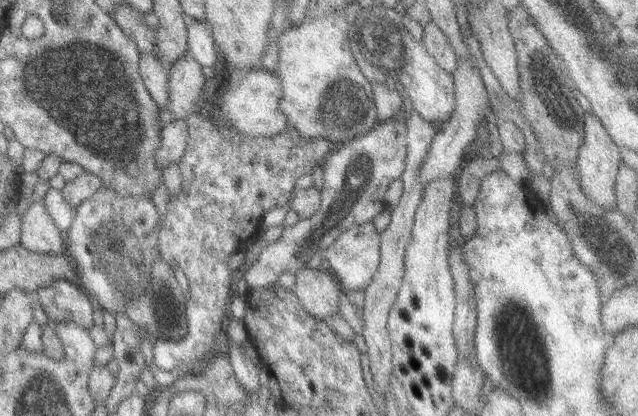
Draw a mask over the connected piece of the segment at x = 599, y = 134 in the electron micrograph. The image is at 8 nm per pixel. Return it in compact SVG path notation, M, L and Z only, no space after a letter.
M585 116L582 122L582 142L576 152L575 170L578 173L581 192L589 202L601 208L616 206L614 194L615 179L620 163L619 149L605 134L605 130L599 126L599 122L593 116Z

